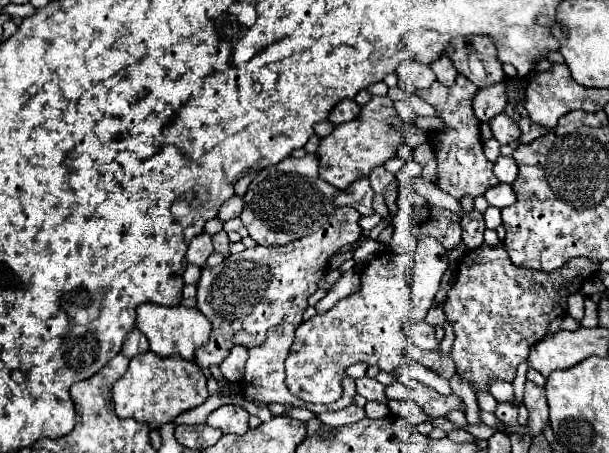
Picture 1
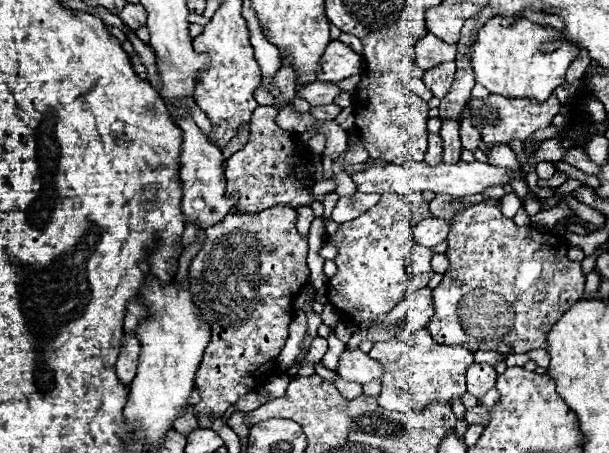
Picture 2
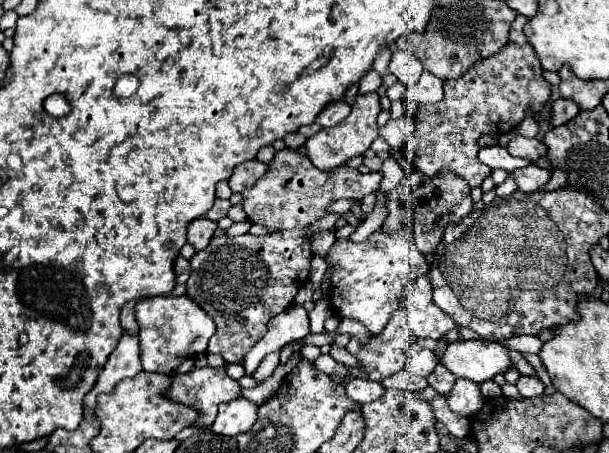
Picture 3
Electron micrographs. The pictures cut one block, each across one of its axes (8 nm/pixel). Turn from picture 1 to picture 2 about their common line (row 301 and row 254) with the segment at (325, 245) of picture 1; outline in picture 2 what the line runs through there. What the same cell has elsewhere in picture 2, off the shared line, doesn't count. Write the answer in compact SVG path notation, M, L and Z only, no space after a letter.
M278 204L256 216L260 218L250 218L248 214L228 214L218 224L206 228L204 246L190 264L190 292L194 296L194 304L202 312L202 320L206 320L212 330L212 340L196 376L196 388L200 390L200 402L194 406L196 420L208 414L212 418L224 416L234 402L264 386L264 382L276 374L270 370L276 368L278 354L288 338L288 324L294 316L292 302L310 280L306 264L308 238L296 230L296 210Z

